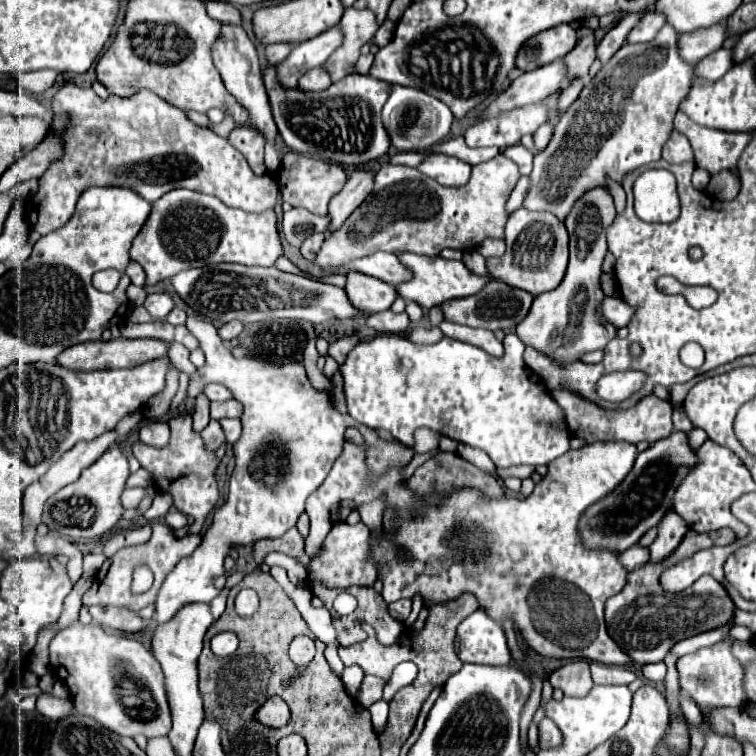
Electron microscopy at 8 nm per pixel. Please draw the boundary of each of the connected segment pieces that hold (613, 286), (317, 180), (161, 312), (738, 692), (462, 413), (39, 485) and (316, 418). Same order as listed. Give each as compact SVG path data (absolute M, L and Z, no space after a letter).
M604 274L600 278L600 284L602 284L602 290L606 296L618 296L618 282L616 282L614 274Z
M288 152L282 158L276 180L280 184L280 192L282 192L284 202L288 202L290 206L306 208L314 214L326 216L330 198L334 194L338 194L342 190L344 182L346 182L346 172L344 172L342 164L320 160L320 158L314 158L314 156L302 156L302 154L296 154L296 152Z
M154 292L146 298L144 306L154 318L166 318L170 314L170 310L174 308L174 300L168 292Z
M722 640L710 648L702 648L698 652L682 656L678 660L678 672L680 672L682 690L688 692L690 698L694 698L694 702L698 706L704 706L704 708L720 708L720 706L740 708L746 704L746 694L744 694L744 686L742 686L744 668L738 664L738 660L734 660L734 656L730 652L730 642L726 642L726 640Z
M382 334L372 340L362 340L340 366L348 414L364 426L388 430L406 446L414 446L412 434L416 428L428 426L456 442L484 450L500 468L550 464L568 452L570 432L566 428L564 410L550 396L546 384L538 380L538 374L530 372L524 364L524 348L516 334L508 334L508 348L500 358L446 336L432 346L414 344L401 335Z
M106 430L102 436L98 436L98 438L94 438L94 440L84 440L84 442L80 442L80 444L76 444L72 450L64 452L64 454L58 458L58 462L54 462L54 464L50 466L50 470L48 470L42 478L38 478L34 484L30 484L30 486L26 488L26 492L24 492L24 516L30 518L34 524L40 524L40 514L42 514L42 504L44 504L44 500L50 498L54 492L58 492L60 488L64 488L66 484L78 480L80 472L82 472L84 468L88 468L90 464L94 464L94 462L116 442L116 438L118 438L118 432L116 432L116 430Z
M188 316L186 328L198 338L200 348L206 354L206 364L196 370L188 384L188 398L196 398L200 390L214 382L226 386L232 396L244 406L242 410L242 438L234 444L236 454L236 468L230 478L230 492L226 502L216 510L212 526L204 532L200 546L196 552L186 556L176 564L176 568L166 576L158 598L156 598L156 622L168 622L182 604L186 602L210 602L221 590L214 586L214 579L224 574L224 560L230 554L232 546L246 546L260 538L280 538L284 532L296 526L296 520L304 512L306 498L324 482L326 474L330 472L334 460L340 456L344 444L344 430L352 426L350 416L340 414L330 398L324 392L318 392L310 386L310 380L300 364L284 364L276 366L270 362L262 362L256 358L236 358L232 352L222 344L214 324L204 316Z

